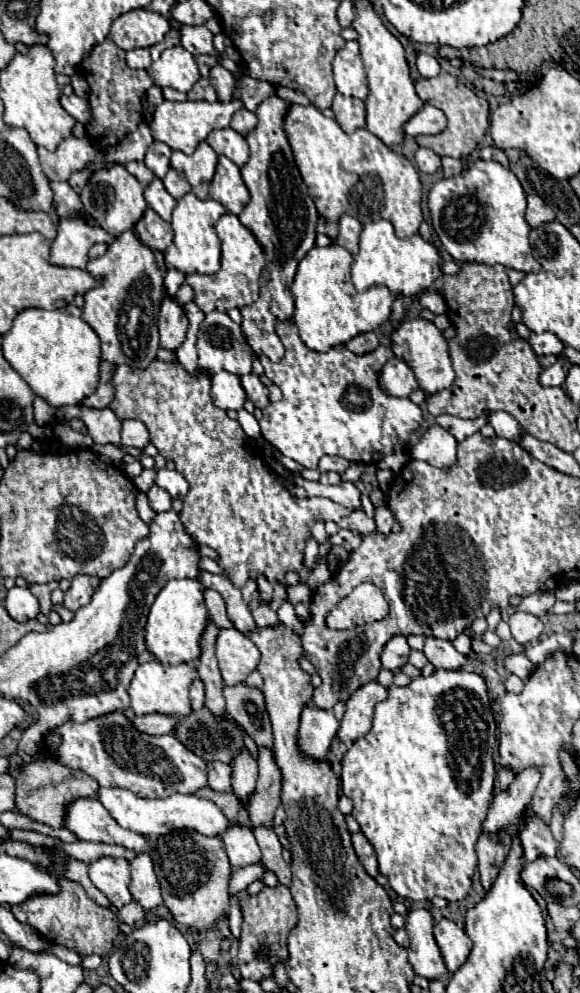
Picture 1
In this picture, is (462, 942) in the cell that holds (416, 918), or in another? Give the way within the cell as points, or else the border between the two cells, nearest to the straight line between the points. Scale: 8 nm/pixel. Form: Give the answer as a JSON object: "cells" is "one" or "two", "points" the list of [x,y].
{"cells":"two","points":[[436,920],[434,922],[433,935],[435,941],[437,942],[437,945],[439,946],[441,957],[443,958],[443,963],[447,968],[446,977]]}

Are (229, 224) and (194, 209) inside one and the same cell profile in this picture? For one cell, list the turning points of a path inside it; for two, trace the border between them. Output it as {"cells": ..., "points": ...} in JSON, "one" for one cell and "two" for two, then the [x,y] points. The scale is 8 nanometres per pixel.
{"cells":"two","points":[[186,274],[196,272],[202,274],[213,274],[220,269],[221,242],[219,236],[216,234],[215,225],[224,214],[230,212]]}

